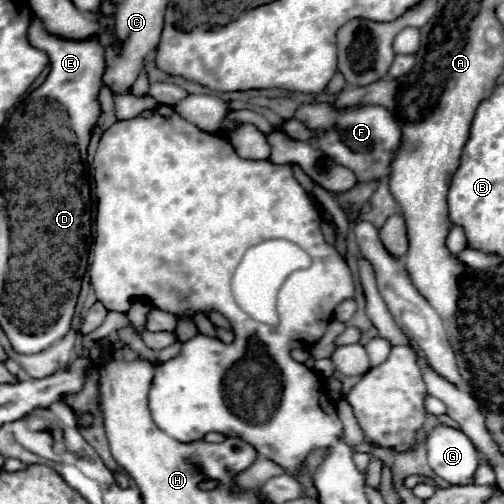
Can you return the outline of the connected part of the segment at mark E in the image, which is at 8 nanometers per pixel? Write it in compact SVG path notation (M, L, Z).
M32 17L32 23L28 27L28 41L36 49L48 53L50 57L50 73L46 81L36 91L32 91L30 97L34 101L40 101L40 99L58 101L58 105L68 109L70 133L74 133L74 145L78 145L78 149L86 149L90 141L90 131L96 125L98 115L100 115L100 105L96 101L96 95L102 87L102 79L100 79L102 57L104 57L102 35L88 37L86 41L62 41L62 37L50 37L50 33L42 29L42 21L38 21L38 17Z

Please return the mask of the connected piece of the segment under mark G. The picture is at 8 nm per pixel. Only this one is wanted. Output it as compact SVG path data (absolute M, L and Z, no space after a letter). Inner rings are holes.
M436 427L428 437L428 463L450 485L472 485L480 465L474 443L456 429Z

